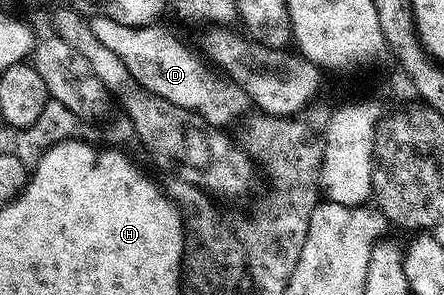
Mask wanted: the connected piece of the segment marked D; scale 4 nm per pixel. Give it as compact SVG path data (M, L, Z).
M103 16L93 17L91 24L96 38L121 58L134 80L146 92L167 98L174 105L192 110L209 124L221 128L227 127L226 124L235 119L236 122L239 119L238 114L243 115L251 107L250 99L240 85L211 69L200 56L199 59L172 31L164 27L164 24L134 28Z

